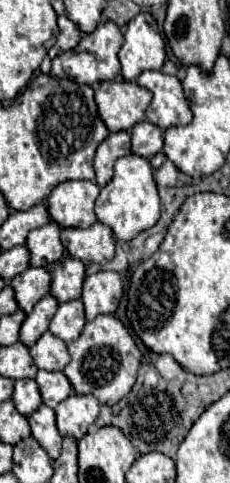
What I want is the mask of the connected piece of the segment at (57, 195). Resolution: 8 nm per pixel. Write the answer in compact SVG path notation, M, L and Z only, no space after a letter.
M70 180L58 184L48 196L50 218L62 228L92 226L96 222L94 202L100 194L100 186L90 180Z

